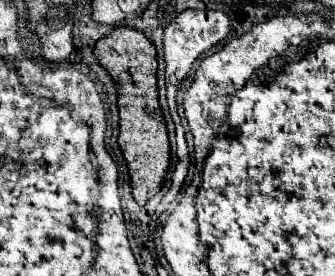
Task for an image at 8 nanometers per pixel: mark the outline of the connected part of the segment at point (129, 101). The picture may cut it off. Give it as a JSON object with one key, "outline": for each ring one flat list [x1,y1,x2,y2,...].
{"outline":[[115,27,107,37,95,45,95,57,117,81,117,107,119,107,119,147,129,167,133,185,133,197,139,205,145,205,163,183,169,169,169,139,165,119,157,99,157,53,155,45,143,31,133,27]]}

